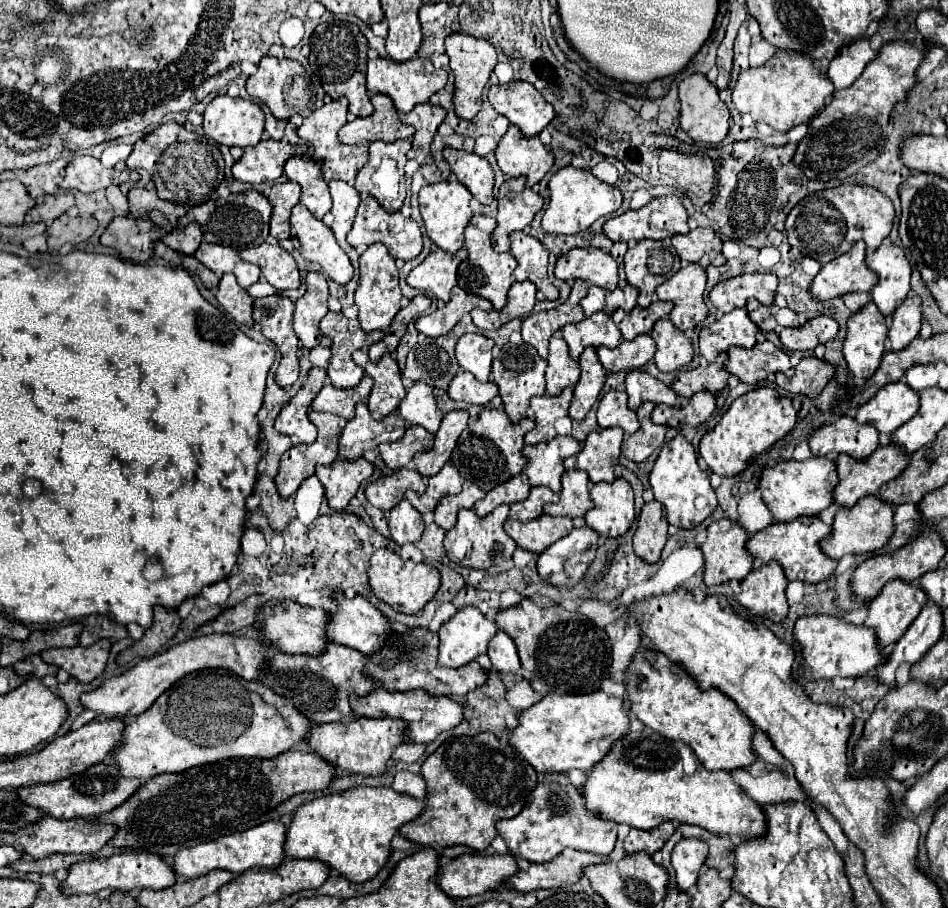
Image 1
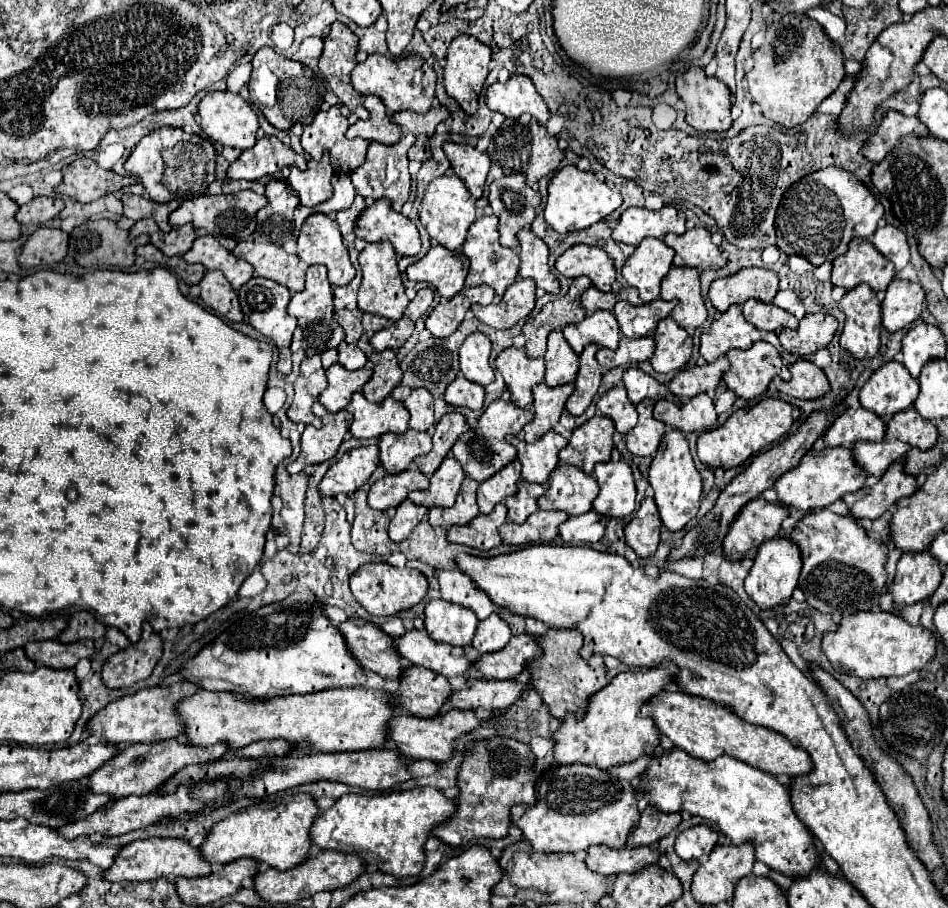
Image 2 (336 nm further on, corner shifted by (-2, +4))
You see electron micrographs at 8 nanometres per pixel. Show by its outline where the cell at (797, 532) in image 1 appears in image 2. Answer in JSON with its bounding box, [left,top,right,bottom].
[790,509,888,617]

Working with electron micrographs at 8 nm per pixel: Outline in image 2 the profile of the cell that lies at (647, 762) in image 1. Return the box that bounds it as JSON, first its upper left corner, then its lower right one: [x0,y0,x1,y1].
[642,749,820,879]

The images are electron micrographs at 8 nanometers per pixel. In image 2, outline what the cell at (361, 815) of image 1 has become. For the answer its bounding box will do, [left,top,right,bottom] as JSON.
[310,787,456,877]

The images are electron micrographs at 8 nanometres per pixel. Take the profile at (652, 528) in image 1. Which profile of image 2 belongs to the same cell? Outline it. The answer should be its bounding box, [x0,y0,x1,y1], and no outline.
[624,497,660,557]

